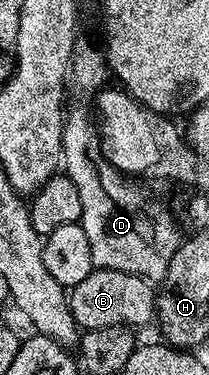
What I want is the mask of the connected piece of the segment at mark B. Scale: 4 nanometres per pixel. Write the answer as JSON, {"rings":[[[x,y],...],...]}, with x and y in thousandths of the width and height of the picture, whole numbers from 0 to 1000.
{"rings":[[[464,715],[335,771],[325,813],[368,867],[402,880],[589,864],[656,869],[651,864],[713,861],[722,867],[746,827],[746,779],[732,760],[679,736]]]}

